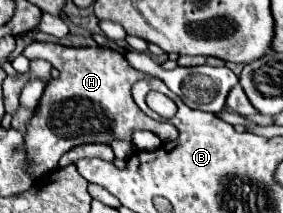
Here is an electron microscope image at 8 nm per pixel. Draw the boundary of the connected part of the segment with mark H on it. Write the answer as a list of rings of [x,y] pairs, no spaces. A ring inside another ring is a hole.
[[[30,43],[22,54],[29,60],[44,59],[60,71],[58,79],[52,79],[24,133],[24,151],[28,157],[28,175],[40,179],[58,167],[58,159],[72,147],[84,143],[110,143],[114,137],[130,141],[132,131],[146,129],[158,135],[162,141],[172,141],[178,131],[170,123],[150,119],[132,99],[132,85],[144,77],[134,69],[124,55],[104,47],[62,47],[56,43]]]

